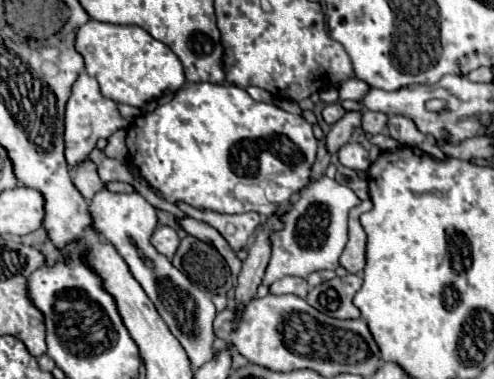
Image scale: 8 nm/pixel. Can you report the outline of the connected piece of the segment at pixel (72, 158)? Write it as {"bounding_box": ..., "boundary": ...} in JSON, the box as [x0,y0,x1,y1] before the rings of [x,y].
{"bounding_box":[65,71,129,169],"boundary":[[[83,71],[73,85],[71,97],[67,101],[67,111],[65,111],[65,159],[69,167],[77,169],[81,161],[87,161],[89,153],[97,147],[99,137],[111,137],[115,131],[127,128],[129,123],[121,117],[117,103],[103,97],[97,81]]]}

